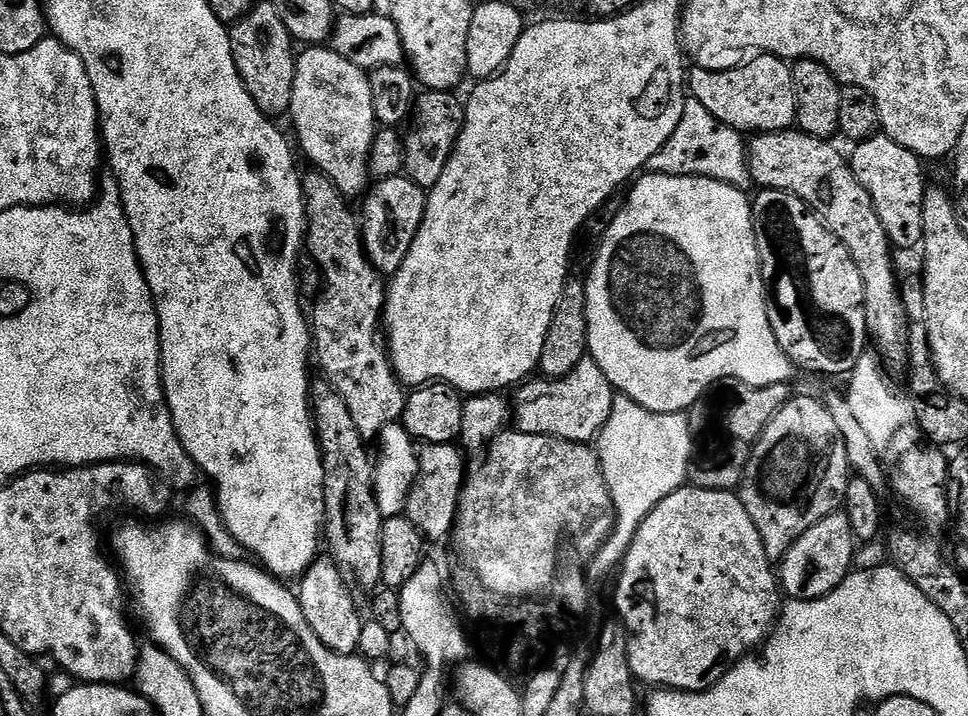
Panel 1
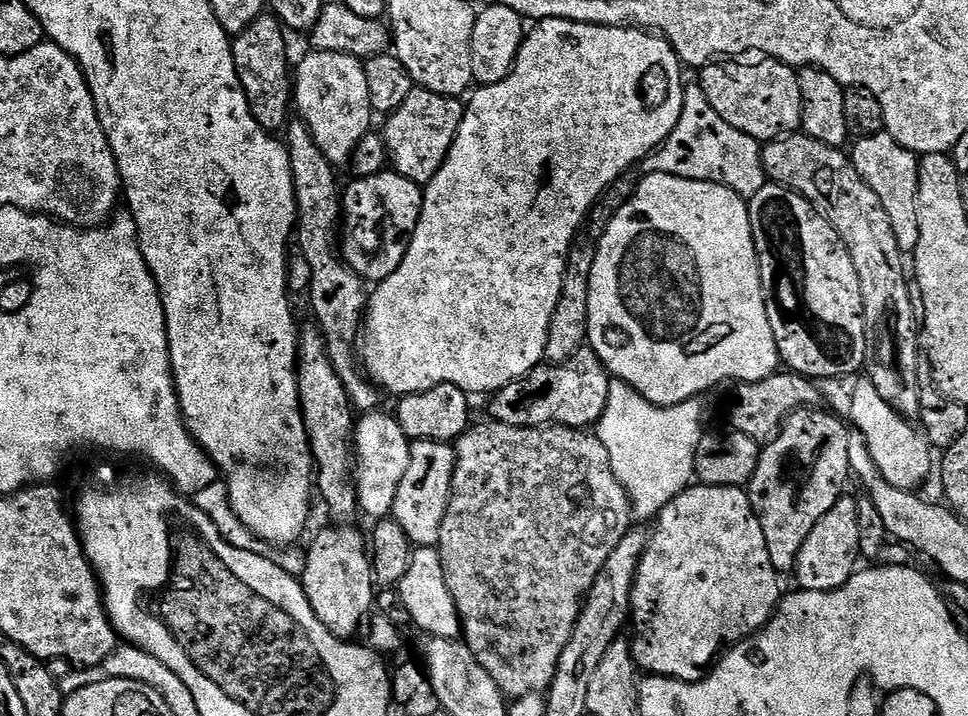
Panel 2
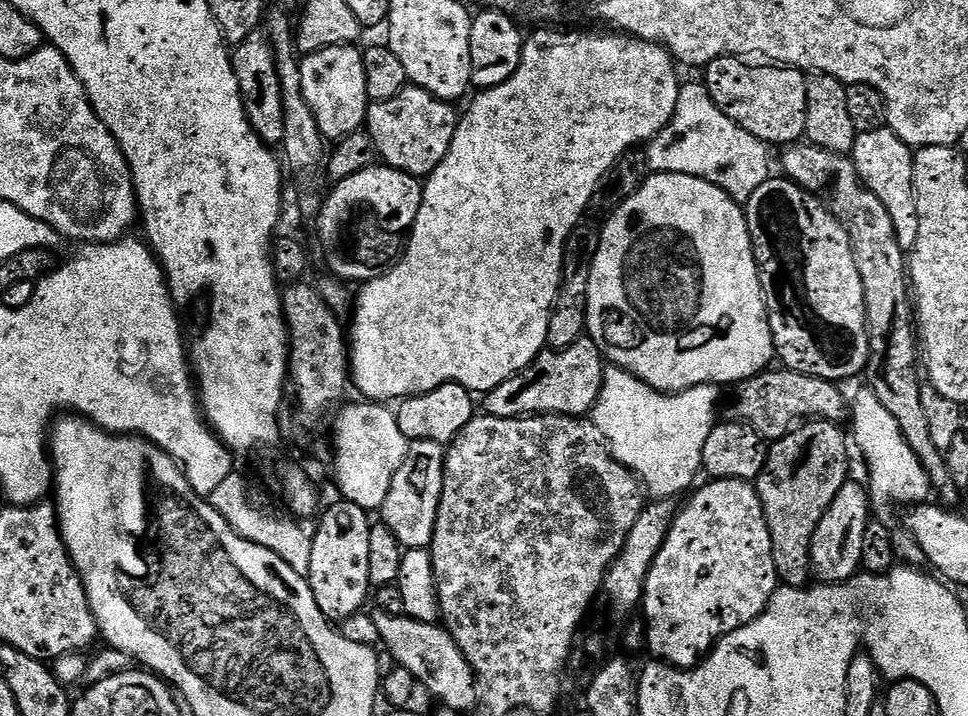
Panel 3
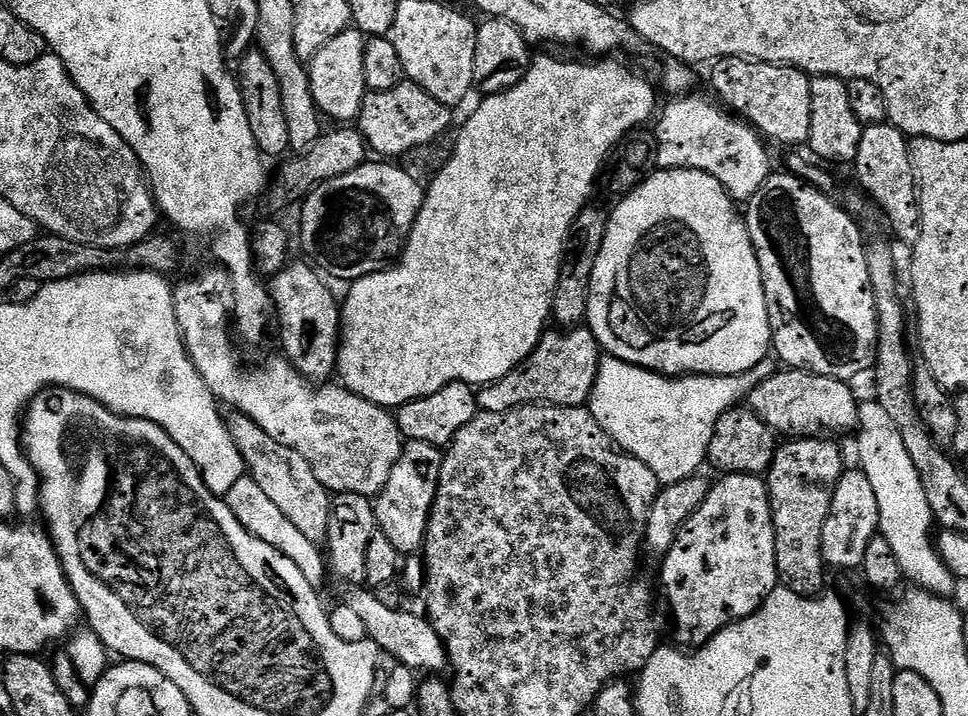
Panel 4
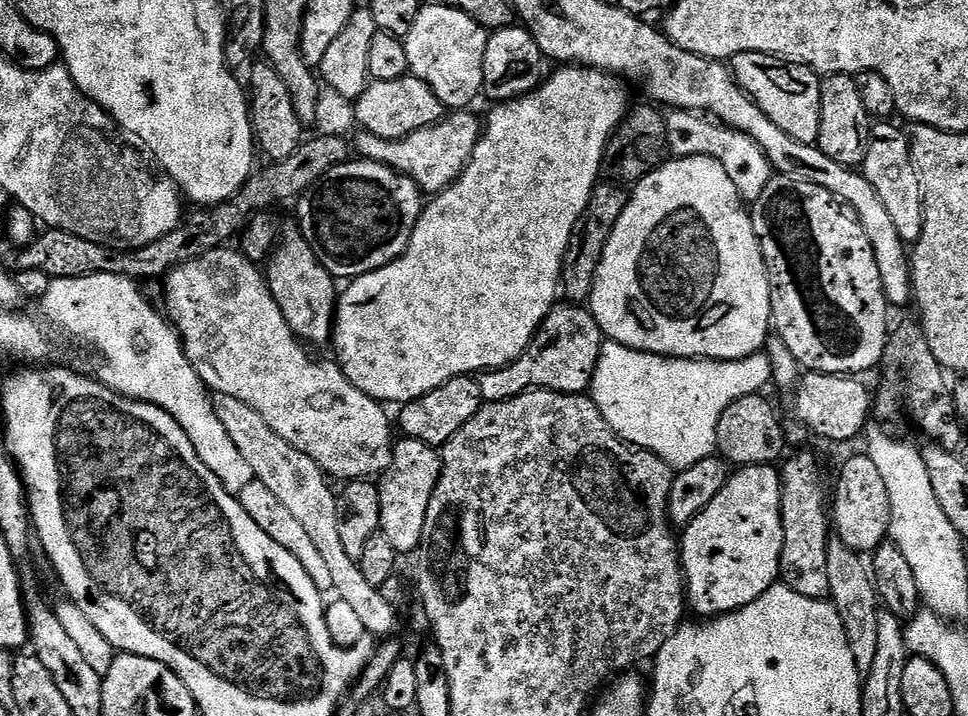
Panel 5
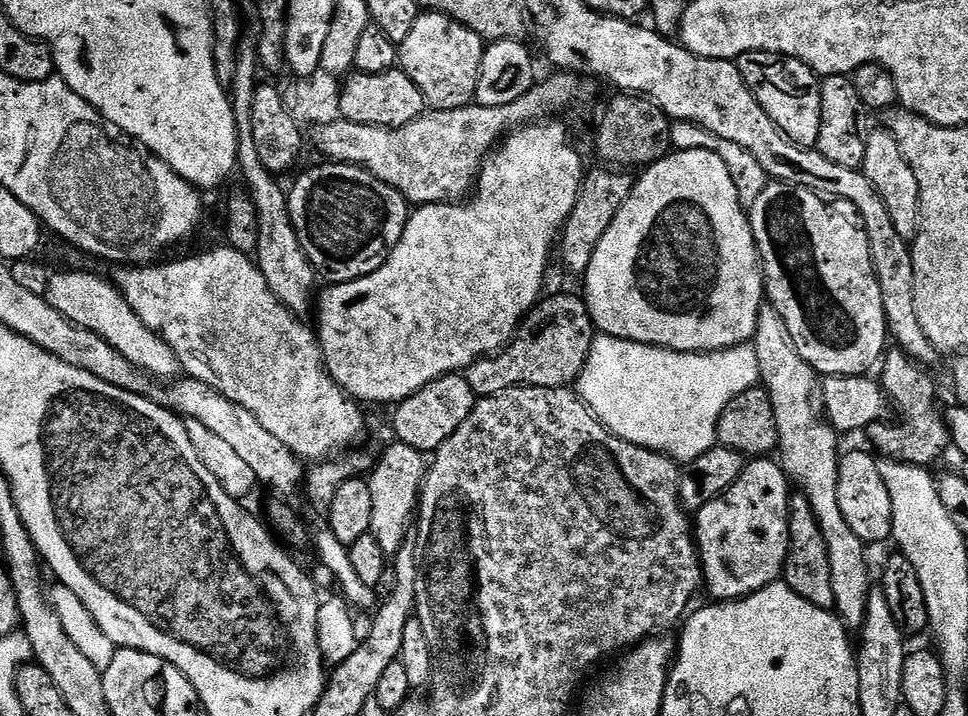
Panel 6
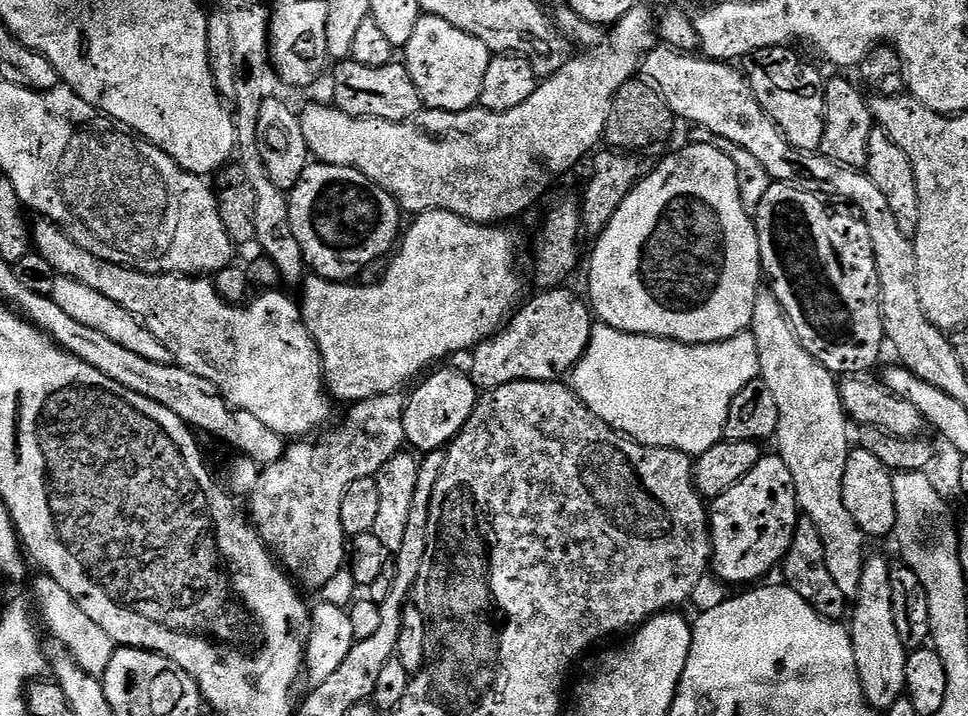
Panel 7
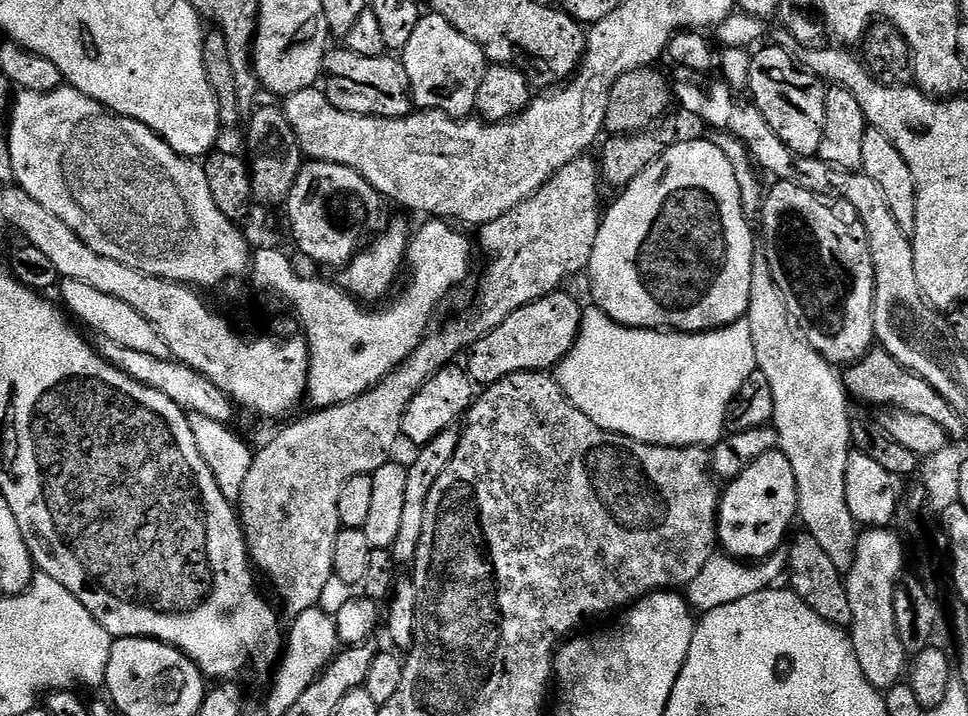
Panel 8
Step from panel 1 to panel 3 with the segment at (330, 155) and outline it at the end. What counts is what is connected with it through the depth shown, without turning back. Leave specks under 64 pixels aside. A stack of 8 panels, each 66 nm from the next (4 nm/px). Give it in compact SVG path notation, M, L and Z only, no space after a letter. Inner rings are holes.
M338 44L335 48L320 48L309 52L300 60L302 94L314 110L318 130L325 141L335 142L361 131L368 118L368 91L364 53L356 44Z

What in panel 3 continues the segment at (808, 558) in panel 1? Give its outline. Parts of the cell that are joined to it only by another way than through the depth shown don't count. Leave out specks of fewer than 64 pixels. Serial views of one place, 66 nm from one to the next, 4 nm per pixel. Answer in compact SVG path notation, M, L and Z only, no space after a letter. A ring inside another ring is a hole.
M849 482L838 490L812 539L812 575L819 583L842 584L861 571L862 546L866 542L866 526L870 523L868 510L870 512L869 489L863 483Z

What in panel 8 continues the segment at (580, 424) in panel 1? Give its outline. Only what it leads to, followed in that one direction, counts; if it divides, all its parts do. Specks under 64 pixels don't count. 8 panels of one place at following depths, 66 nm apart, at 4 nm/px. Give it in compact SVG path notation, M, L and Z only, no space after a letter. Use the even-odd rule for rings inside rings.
M568 290L551 292L549 296L514 310L514 314L510 314L502 326L490 330L467 349L468 377L472 379L473 385L487 386L497 384L510 374L555 369L571 354L583 317L582 307Z

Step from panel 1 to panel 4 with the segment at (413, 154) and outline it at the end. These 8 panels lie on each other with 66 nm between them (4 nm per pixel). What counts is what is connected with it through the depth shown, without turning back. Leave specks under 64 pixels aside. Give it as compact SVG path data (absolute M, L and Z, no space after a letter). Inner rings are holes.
M405 82L394 86L394 90L368 92L364 104L360 107L358 127L366 138L369 149L380 158L396 158L407 152L416 152L419 148L428 148L435 140L440 140L452 124L453 109L438 102L426 90L418 85Z

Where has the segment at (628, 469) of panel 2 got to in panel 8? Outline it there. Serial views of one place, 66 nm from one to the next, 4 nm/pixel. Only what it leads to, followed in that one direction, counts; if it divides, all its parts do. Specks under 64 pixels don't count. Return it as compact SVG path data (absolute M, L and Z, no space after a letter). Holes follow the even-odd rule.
M592 306L584 312L580 333L572 352L555 369L554 379L568 401L594 426L616 432L638 444L660 444L664 448L708 446L713 443L712 428L723 429L728 407L742 386L757 371L754 338L747 319L716 328L713 332L674 332L654 328L627 328Z

